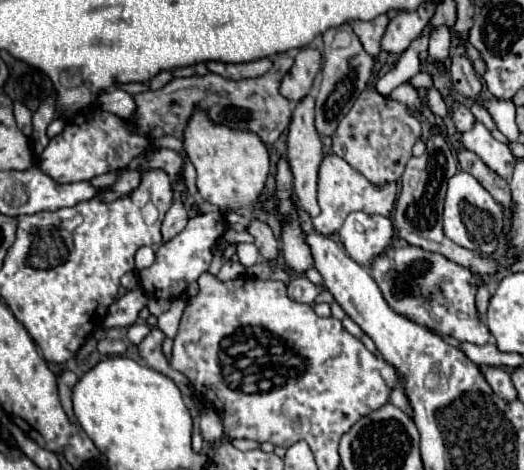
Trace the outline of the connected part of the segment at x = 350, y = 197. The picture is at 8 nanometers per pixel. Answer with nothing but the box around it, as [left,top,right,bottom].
[313,153,397,235]

